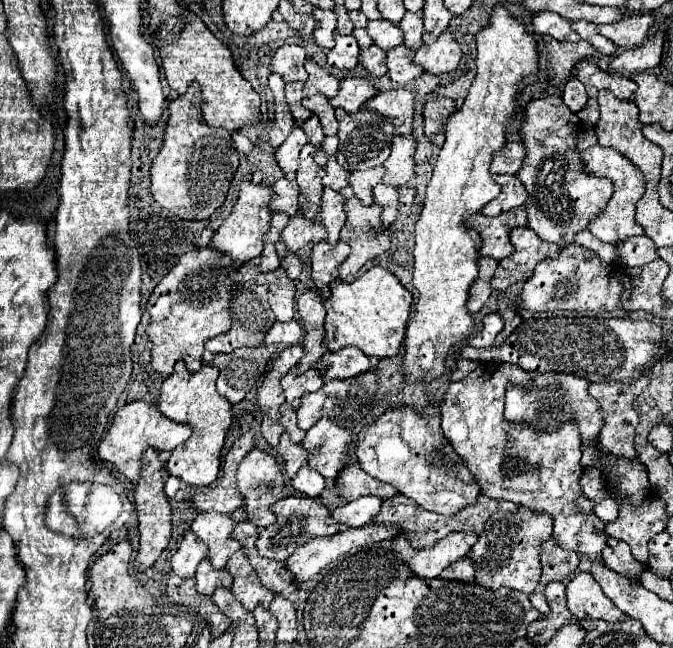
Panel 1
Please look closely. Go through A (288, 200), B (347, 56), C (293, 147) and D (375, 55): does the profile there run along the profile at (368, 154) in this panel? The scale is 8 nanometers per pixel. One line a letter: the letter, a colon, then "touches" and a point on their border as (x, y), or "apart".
A: apart
B: apart
C: apart
D: apart

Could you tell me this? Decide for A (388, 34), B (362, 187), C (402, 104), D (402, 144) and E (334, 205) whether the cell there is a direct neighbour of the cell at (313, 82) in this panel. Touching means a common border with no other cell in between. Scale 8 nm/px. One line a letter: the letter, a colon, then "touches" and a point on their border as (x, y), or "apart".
A: apart
B: apart
C: apart
D: apart
E: apart

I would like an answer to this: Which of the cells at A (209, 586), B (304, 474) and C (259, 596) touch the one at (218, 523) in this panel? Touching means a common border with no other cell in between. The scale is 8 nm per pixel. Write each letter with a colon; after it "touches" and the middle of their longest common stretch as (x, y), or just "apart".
A: touches (214, 566)
B: apart
C: touches (230, 557)

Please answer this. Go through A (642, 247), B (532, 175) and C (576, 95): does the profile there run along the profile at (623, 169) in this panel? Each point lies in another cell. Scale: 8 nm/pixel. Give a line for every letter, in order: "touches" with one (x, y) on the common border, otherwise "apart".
A: touches (628, 237)
B: touches (602, 176)
C: apart

